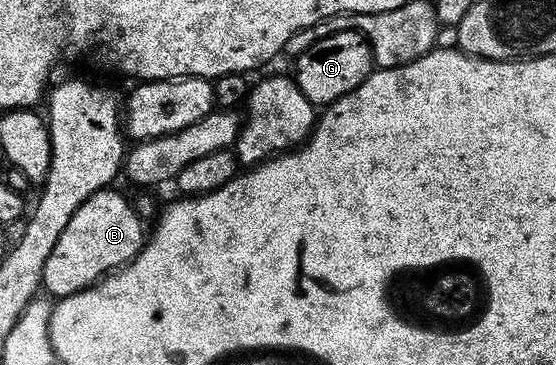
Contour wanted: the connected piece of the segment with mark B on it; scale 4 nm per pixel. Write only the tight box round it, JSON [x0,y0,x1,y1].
[41,189,147,297]

